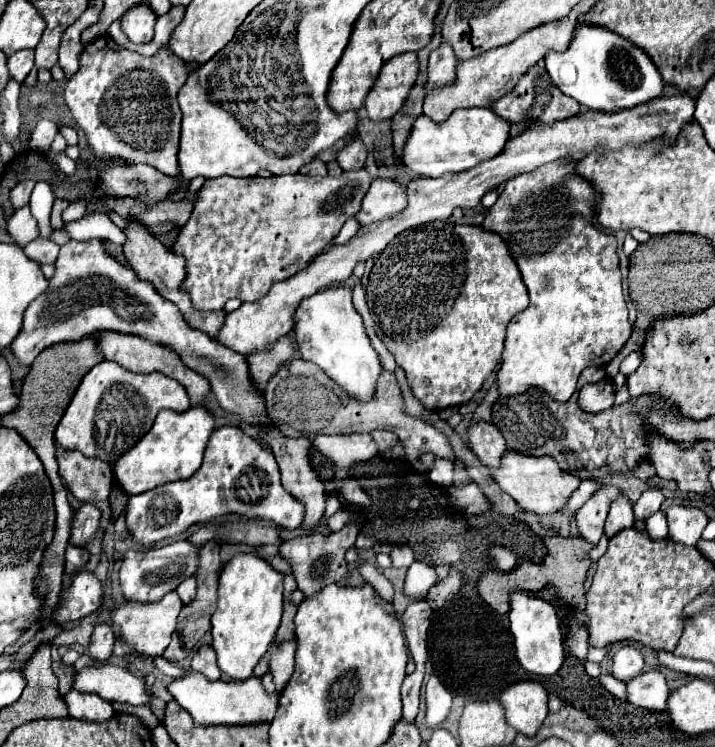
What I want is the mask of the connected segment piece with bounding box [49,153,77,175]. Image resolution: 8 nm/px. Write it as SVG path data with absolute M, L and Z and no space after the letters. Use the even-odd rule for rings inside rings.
M65 153L49 155L49 159L51 159L51 161L61 161L61 163L59 163L59 169L61 169L61 173L65 173L65 175L71 175L71 173L77 171L77 161L69 159Z

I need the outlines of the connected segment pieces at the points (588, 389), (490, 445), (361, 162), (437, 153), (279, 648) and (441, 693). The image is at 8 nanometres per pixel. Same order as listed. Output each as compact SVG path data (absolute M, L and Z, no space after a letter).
M605 377L599 383L587 383L581 391L579 391L579 407L587 413L599 413L605 409L613 407L613 397L615 397L615 389L613 389L613 379Z
M487 421L471 423L467 427L467 439L469 439L471 451L485 467L495 467L499 463L499 457L507 449L503 435L495 429L493 423L487 423Z
M359 139L355 143L347 143L337 155L337 163L343 171L361 171L365 167L365 159L367 151Z
M457 109L449 119L435 123L427 115L419 115L409 131L403 147L403 169L419 177L441 177L445 173L461 173L501 153L509 139L509 123L495 117L491 109Z
M295 641L273 643L269 649L269 673L273 675L273 683L281 693L285 683L293 673L293 657L295 657Z
M431 677L425 687L425 705L427 705L427 715L425 721L429 727L439 727L449 711L451 711L451 693L443 687L443 683L437 677Z

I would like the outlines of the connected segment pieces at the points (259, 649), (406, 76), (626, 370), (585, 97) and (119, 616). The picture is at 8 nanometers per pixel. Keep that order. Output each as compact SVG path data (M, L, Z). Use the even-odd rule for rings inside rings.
M241 553L225 563L219 577L217 611L211 617L213 649L217 653L217 665L223 673L227 673L231 679L251 677L255 665L275 637L281 621L281 607L283 575L265 559L251 553Z
M401 53L389 59L365 99L369 119L391 119L405 103L409 89L417 79L417 71L417 53Z
M629 353L629 355L623 359L623 363L621 363L621 373L623 373L625 377L629 377L631 373L637 371L639 365L641 365L641 353Z
M579 23L567 51L547 51L545 67L553 83L593 111L613 113L659 97L663 79L651 57L629 39L593 23Z
M167 593L163 599L155 601L155 603L137 603L137 601L127 601L121 607L115 607L113 611L113 621L117 625L121 625L121 635L125 637L125 641L137 651L143 653L147 657L155 657L161 655L165 651L165 647L171 641L171 635L175 631L175 623L177 623L177 615L181 611L183 603L179 601L177 593Z

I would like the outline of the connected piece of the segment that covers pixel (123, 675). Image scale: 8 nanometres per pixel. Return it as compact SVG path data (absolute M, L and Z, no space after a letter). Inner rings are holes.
M87 665L75 671L71 689L79 693L95 693L105 701L121 701L131 705L145 705L145 681L135 677L129 669L117 665Z

